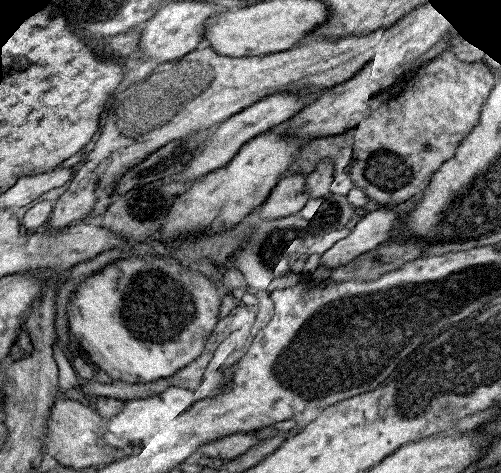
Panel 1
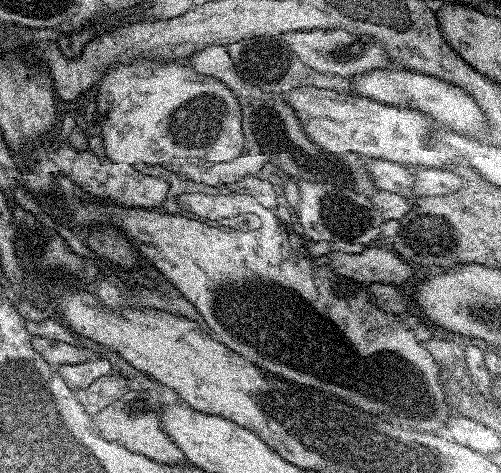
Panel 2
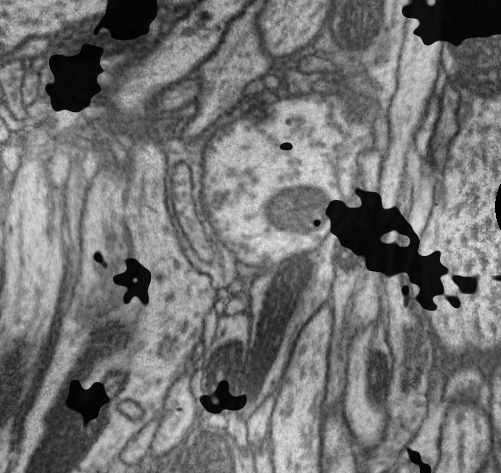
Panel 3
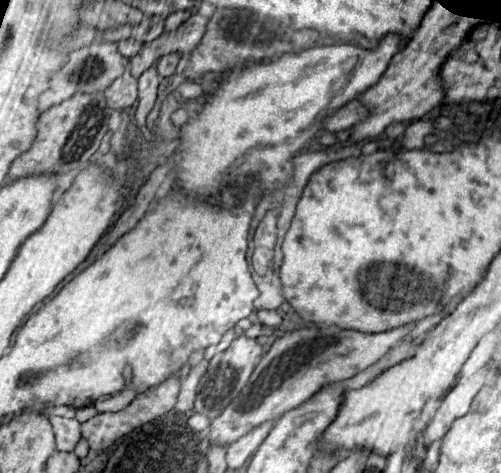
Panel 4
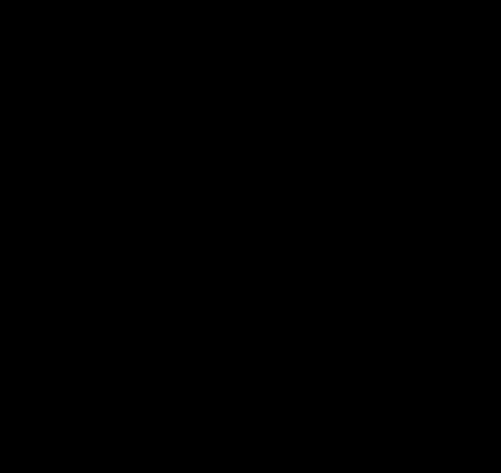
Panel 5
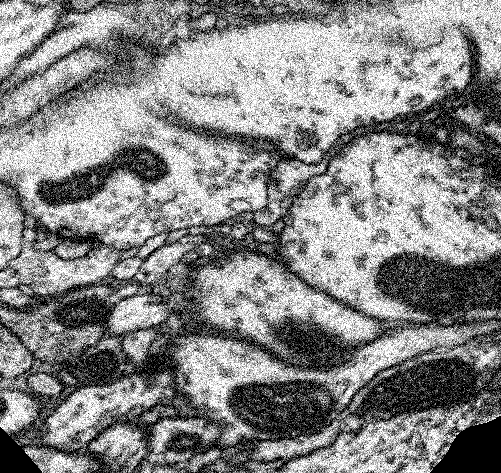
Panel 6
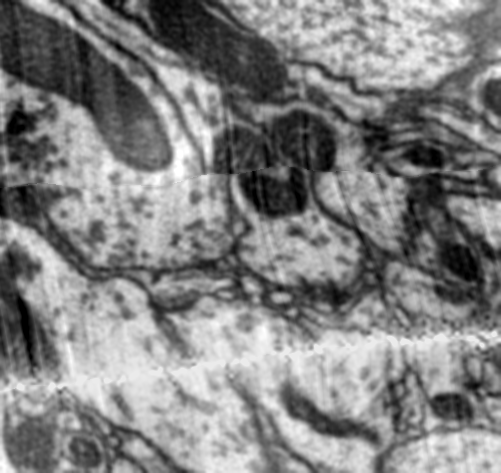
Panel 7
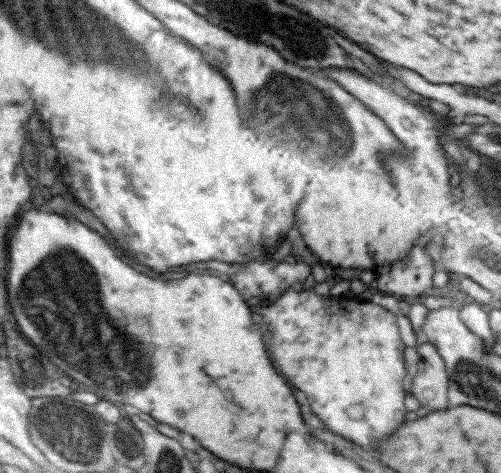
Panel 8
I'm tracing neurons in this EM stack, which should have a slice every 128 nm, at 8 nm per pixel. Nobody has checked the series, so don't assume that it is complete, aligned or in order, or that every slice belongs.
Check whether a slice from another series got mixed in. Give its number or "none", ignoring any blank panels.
none

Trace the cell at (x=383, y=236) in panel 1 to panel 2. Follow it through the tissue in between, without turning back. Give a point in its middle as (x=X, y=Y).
(x=373, y=265)

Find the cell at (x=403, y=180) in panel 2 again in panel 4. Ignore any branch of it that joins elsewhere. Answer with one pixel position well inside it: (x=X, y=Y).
(x=238, y=451)

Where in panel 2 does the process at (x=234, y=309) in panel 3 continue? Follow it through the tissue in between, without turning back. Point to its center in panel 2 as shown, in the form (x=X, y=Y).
(x=290, y=187)

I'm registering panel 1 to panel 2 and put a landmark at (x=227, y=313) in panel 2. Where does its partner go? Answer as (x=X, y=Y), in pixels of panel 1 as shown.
(x=321, y=387)

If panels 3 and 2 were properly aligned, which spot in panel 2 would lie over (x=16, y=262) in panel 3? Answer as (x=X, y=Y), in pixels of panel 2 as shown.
(x=218, y=404)

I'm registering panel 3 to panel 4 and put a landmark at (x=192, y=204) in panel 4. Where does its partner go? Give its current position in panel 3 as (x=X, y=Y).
(x=114, y=225)

